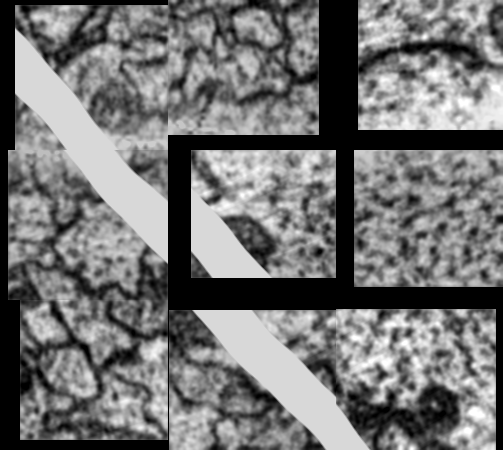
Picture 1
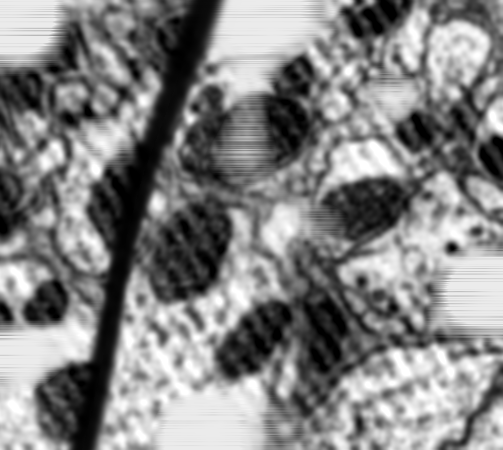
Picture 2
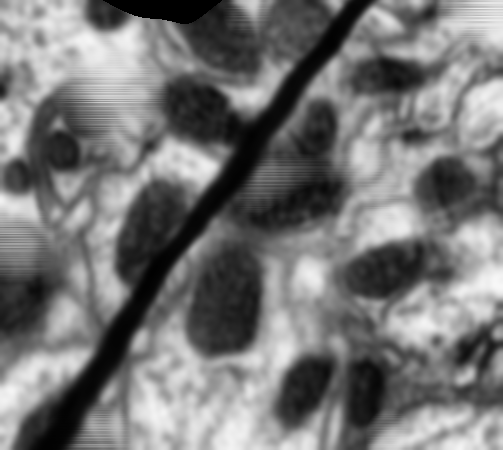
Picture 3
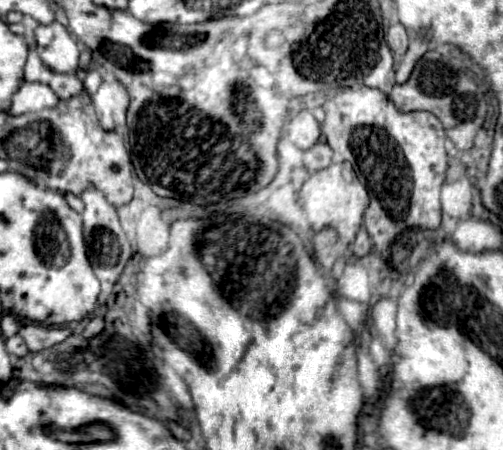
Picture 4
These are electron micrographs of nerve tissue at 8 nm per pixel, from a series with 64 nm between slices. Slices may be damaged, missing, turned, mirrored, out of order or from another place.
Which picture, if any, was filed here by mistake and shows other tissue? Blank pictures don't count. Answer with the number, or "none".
1

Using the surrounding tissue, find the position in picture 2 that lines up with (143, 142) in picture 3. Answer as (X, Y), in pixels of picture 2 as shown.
(120, 84)

